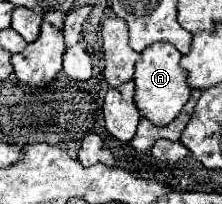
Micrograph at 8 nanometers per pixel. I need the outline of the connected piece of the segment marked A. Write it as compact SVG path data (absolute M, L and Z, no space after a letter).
M159 42L159 44L151 44L151 48L145 48L141 56L143 60L135 64L135 76L133 76L135 104L141 116L145 116L151 124L165 126L183 110L187 100L191 98L191 90L187 88L187 72L183 72L183 68L179 66L181 54L175 46L167 42Z

